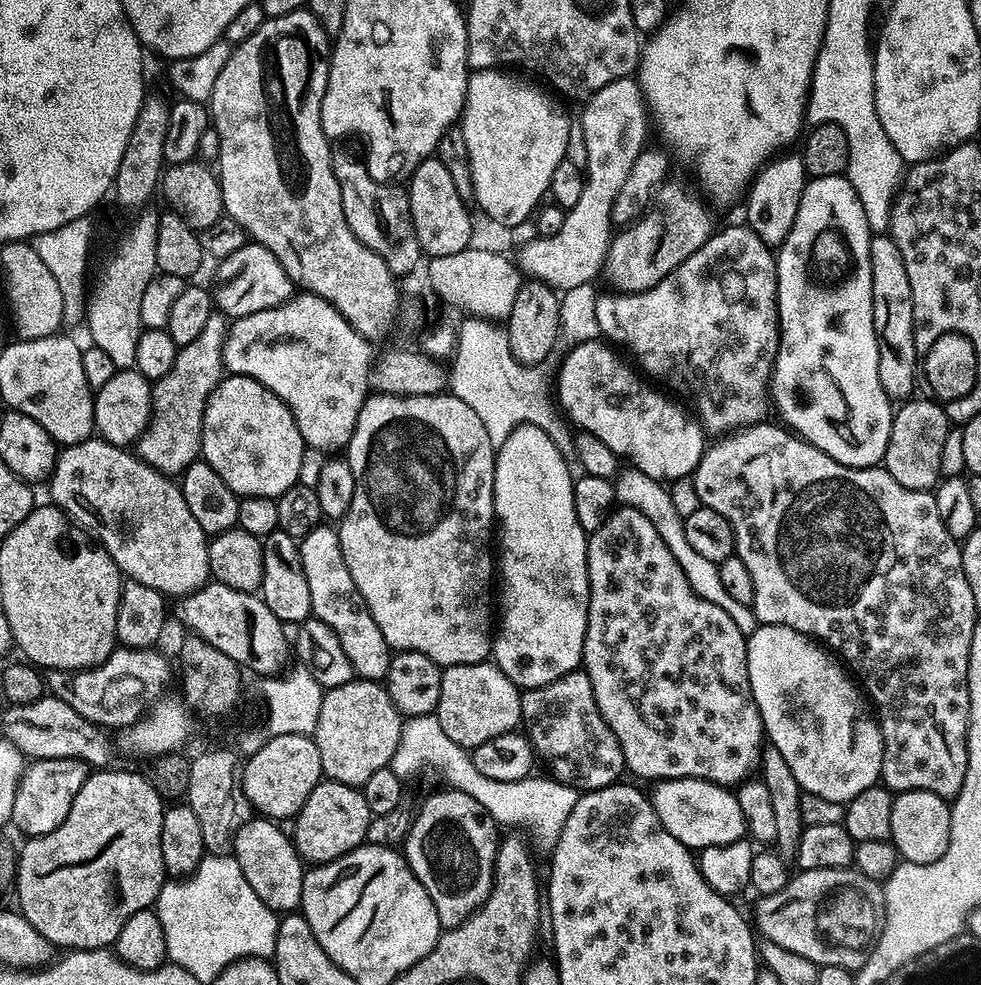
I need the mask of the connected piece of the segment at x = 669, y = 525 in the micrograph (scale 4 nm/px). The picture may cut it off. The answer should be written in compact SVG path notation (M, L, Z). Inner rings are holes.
M631 466L625 467L625 469L625 472L623 469L615 477L615 499L623 507L636 508L646 518L650 518L650 523L654 526L654 530L658 530L658 535L662 538L662 542L666 542L670 554L674 554L674 558L678 558L678 566L682 566L682 574L686 574L686 582L690 582L694 594L706 598L706 602L714 602L714 606L722 606L722 610L726 610L726 614L730 614L730 618L734 618L734 626L738 626L738 630L742 630L744 637L751 636L755 628L758 627L755 612L752 611L749 605L736 601L725 590L722 586L722 578L718 578L720 566L710 562L710 558L702 558L702 554L696 553L690 547L690 542L686 539L686 530L684 529L684 516L682 512L676 509L676 504L672 501L671 494L664 489L667 487L661 481L650 478L650 474L642 474L642 470Z

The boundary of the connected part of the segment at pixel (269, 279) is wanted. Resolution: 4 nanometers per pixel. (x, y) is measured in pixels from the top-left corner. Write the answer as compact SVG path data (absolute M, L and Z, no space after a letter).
M249 242L242 250L234 250L216 267L216 288L211 289L215 307L225 317L235 318L246 314L258 314L258 310L273 308L291 300L294 295L294 285L286 270L282 270L282 262L270 254L260 244Z

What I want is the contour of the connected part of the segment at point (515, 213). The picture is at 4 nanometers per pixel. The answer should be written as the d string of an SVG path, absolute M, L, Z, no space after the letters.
M481 68L468 78L464 111L458 127L466 138L470 174L474 186L474 204L496 224L512 228L531 217L548 196L550 178L558 162L565 160L571 119L564 113L559 99L551 100L540 88L511 76L511 71L500 68Z

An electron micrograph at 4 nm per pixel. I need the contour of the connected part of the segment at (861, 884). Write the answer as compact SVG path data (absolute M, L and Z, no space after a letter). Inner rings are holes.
M852 866L815 868L800 870L797 873L797 876L795 873L789 878L782 890L778 890L778 894L766 894L757 899L754 924L759 935L794 954L802 954L802 958L810 958L810 962L817 966L859 969L878 935L878 925L884 919L884 889L881 881L866 878L866 874L857 872Z

